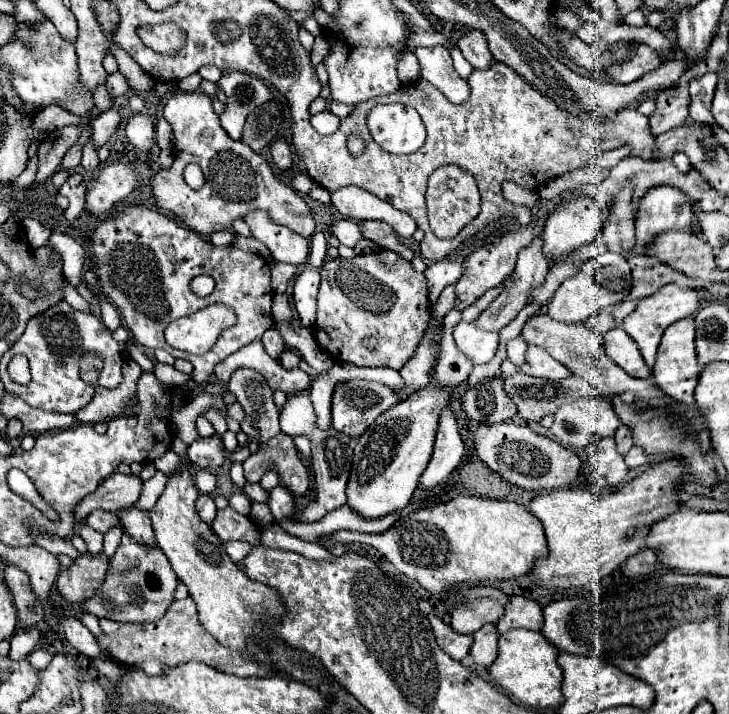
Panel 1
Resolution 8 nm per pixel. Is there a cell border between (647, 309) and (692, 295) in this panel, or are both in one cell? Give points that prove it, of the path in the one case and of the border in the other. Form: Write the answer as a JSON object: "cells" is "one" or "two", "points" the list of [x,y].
{"cells":"one","points":[[653,306]]}

